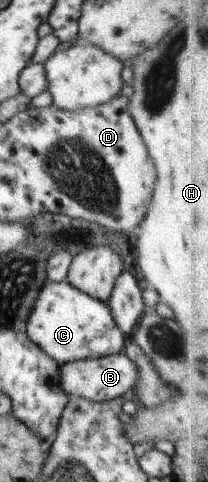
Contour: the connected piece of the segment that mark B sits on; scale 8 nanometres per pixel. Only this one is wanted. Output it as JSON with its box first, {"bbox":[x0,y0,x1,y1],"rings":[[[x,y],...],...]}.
{"bbox":[60,354,139,402],"rings":[[[120,354],[67,362],[60,366],[61,389],[69,397],[82,397],[94,402],[130,397],[139,379],[136,363]]]}

